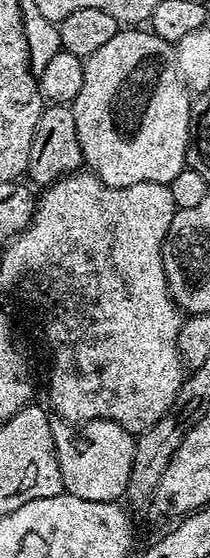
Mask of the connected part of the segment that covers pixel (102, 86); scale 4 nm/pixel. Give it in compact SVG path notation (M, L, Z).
M144 28L121 29L114 40L102 44L98 52L84 59L82 89L70 103L74 128L78 128L78 144L82 144L84 166L100 178L102 184L114 188L130 188L130 184L147 182L167 186L178 172L186 169L192 103L190 91L176 66L173 43Z

